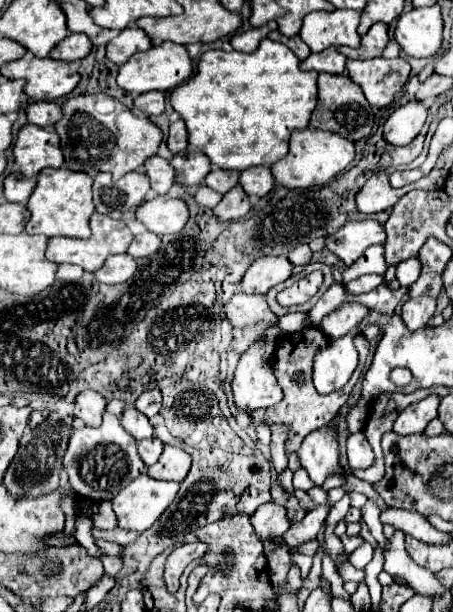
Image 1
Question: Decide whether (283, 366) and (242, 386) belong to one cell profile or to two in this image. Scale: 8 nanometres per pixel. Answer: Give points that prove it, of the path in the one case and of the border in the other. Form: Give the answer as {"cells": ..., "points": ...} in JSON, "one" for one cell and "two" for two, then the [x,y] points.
{"cells":"two","points":[[283,397],[282,388],[278,385],[276,376],[273,376],[272,370],[269,368],[269,364],[273,362],[273,354],[278,350],[280,339]]}

